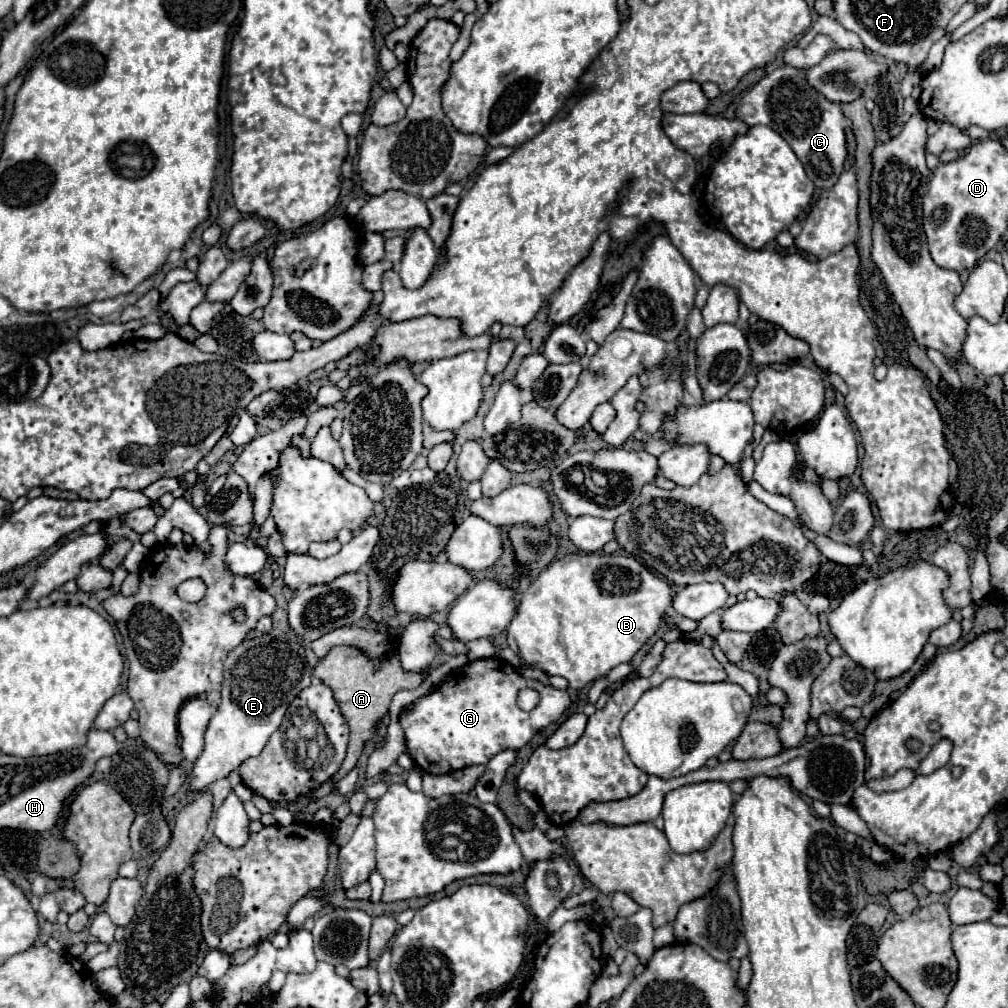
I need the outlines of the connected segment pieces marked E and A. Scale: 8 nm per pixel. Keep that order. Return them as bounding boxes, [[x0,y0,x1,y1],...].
[[187,634,311,792],[311,646,427,798]]

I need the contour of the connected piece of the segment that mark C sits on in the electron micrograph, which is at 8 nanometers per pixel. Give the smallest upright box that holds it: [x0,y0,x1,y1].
[735,66,847,190]

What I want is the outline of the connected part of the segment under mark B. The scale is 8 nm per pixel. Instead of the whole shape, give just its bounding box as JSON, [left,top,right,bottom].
[507,554,673,690]

